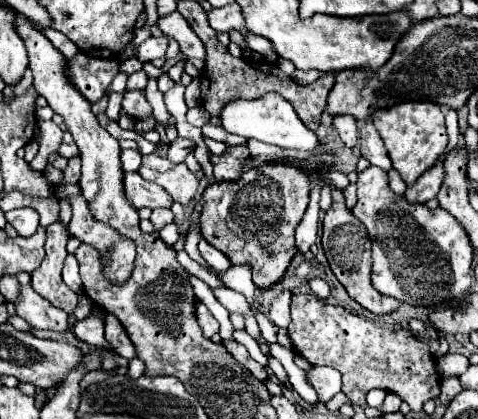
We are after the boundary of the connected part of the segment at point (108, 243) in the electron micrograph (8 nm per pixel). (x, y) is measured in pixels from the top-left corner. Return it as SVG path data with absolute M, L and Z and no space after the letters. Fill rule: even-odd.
M71 195L69 205L73 211L69 223L69 235L77 237L83 243L91 243L105 257L105 277L113 283L125 281L133 271L136 247L133 241L121 237L109 225L95 221L87 209L87 201L81 195Z

